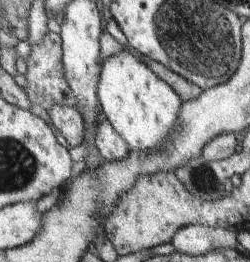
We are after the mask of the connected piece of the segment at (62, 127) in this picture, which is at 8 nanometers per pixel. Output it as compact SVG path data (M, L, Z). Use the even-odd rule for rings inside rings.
M55 106L50 112L50 119L57 132L67 141L69 147L77 147L86 139L84 117L76 107Z

